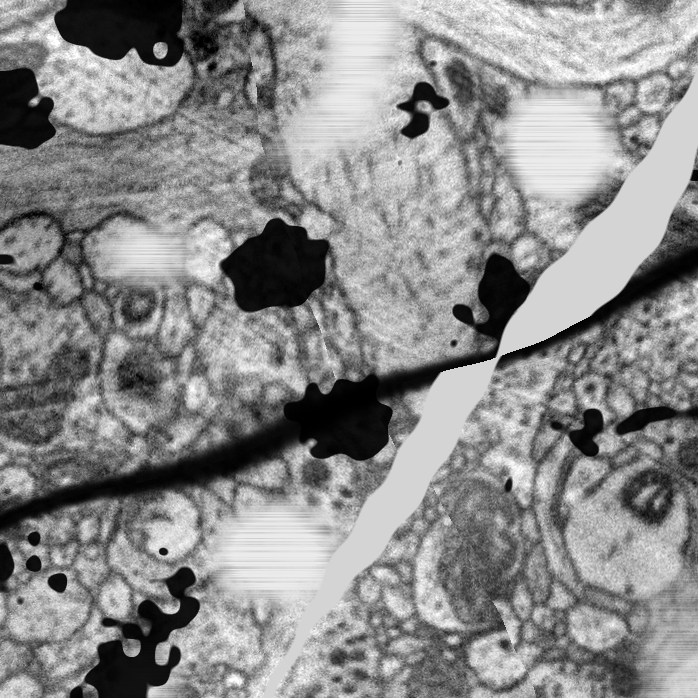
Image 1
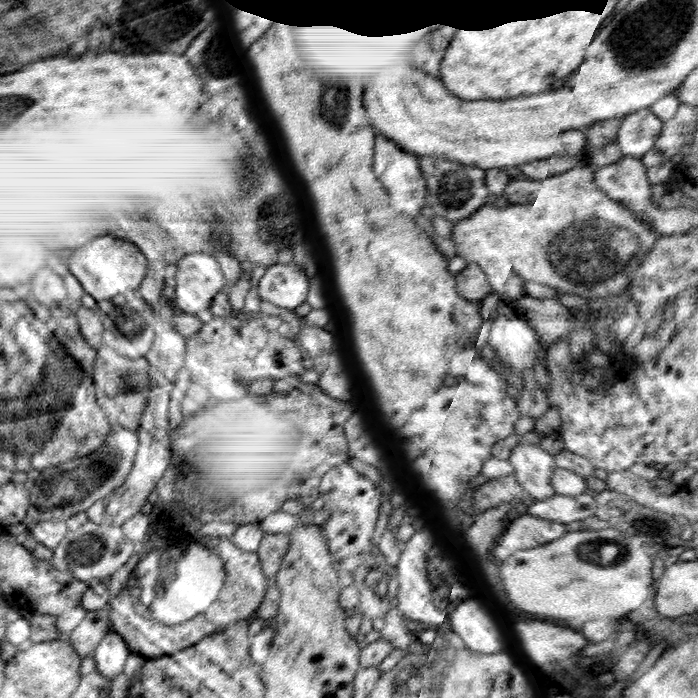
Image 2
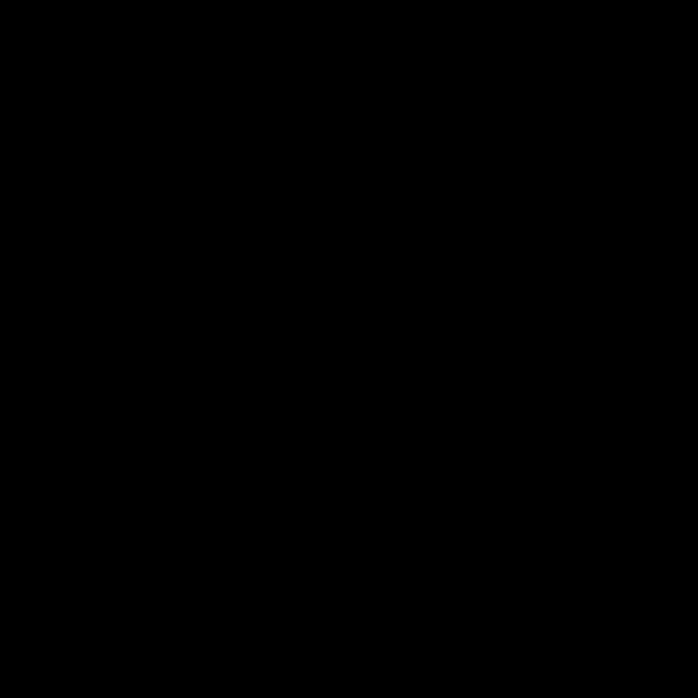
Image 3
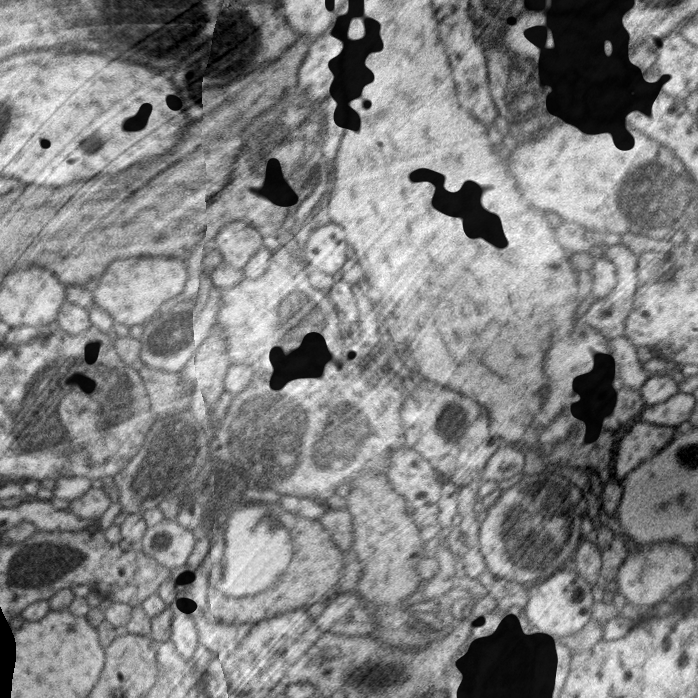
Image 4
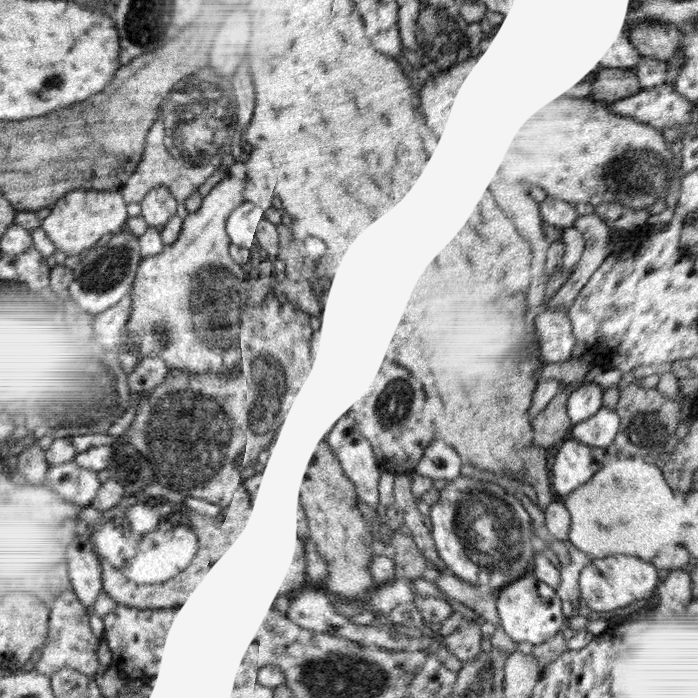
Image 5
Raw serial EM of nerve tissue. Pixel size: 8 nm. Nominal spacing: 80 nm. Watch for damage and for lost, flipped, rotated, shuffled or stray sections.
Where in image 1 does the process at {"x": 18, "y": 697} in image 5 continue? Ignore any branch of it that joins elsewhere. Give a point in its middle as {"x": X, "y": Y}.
{"x": 14, "y": 697}

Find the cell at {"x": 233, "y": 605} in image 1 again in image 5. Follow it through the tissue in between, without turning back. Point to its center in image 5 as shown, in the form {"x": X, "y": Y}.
{"x": 346, "y": 684}

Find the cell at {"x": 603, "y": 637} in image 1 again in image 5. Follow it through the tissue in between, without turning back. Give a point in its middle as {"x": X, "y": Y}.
{"x": 611, "y": 583}

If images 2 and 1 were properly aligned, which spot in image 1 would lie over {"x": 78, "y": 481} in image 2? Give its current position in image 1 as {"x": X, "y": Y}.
{"x": 83, "y": 469}

